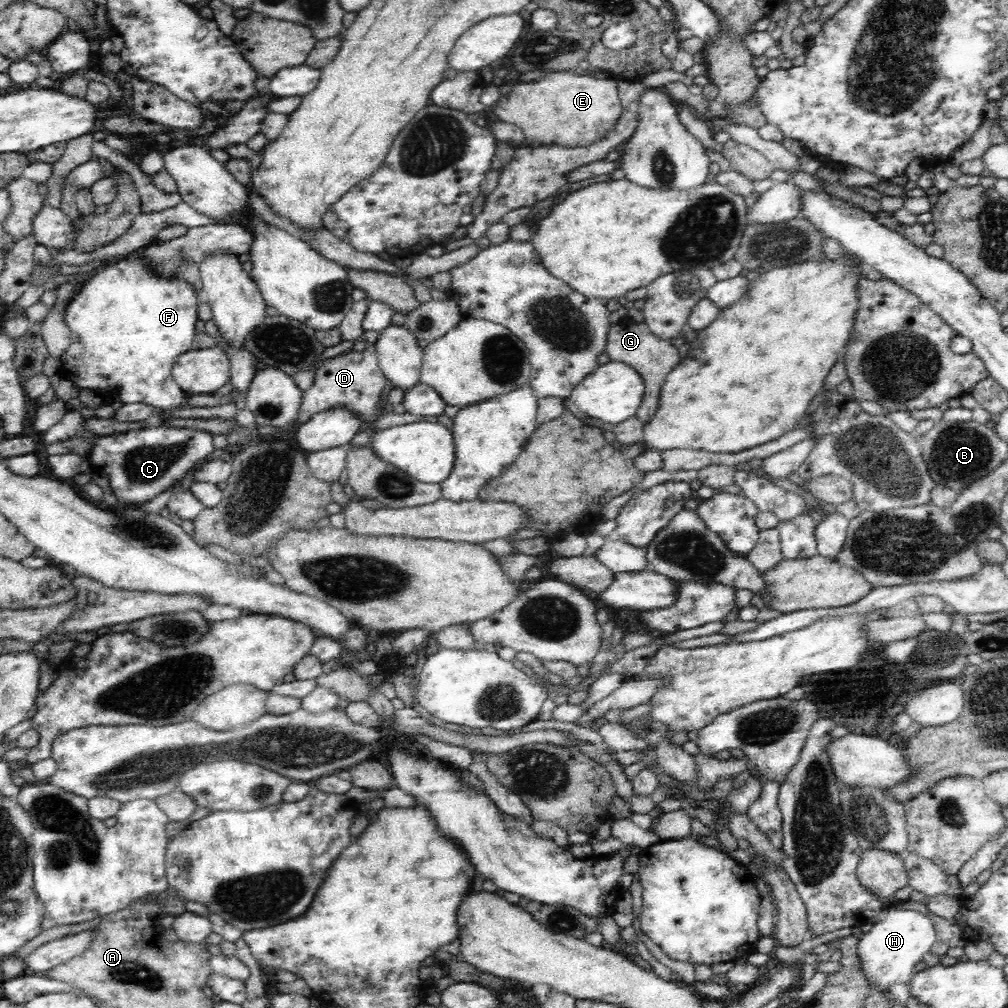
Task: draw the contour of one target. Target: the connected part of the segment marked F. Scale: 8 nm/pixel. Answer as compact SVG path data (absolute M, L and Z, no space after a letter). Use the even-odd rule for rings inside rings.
M131 254L130 256L121 256L117 259L113 259L107 264L102 265L96 269L91 275L84 280L80 285L72 300L68 303L65 310L64 319L66 320L66 325L70 329L70 344L68 348L64 351L62 356L59 356L61 367L57 372L57 375L65 378L66 380L71 380L79 389L90 388L94 392L107 397L108 399L121 400L123 404L134 404L134 403L144 403L147 406L154 408L164 408L164 410L176 408L176 407L186 407L186 392L180 388L180 385L174 380L172 374L173 364L176 359L188 352L193 348L192 343L195 339L196 334L196 322L198 322L198 300L202 295L198 294L196 288L188 280L184 280L179 276L174 274L174 276L168 276L166 278L160 278L156 276L147 264L139 258L136 254Z

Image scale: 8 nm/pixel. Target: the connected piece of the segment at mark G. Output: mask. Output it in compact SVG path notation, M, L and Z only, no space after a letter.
M631 314L610 326L604 352L610 357L610 360L627 364L636 369L641 378L644 379L644 396L641 397L640 406L635 414L635 417L644 423L656 412L665 376L683 359L680 357L678 349L672 345L670 337L656 336L648 329L648 325L643 319Z

